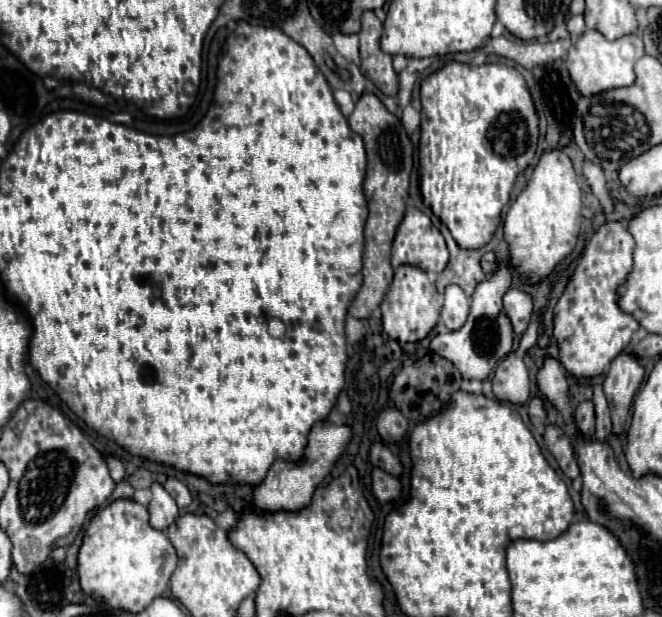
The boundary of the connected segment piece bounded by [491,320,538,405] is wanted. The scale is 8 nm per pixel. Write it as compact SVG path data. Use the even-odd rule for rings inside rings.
M532 320L528 329L523 334L519 347L511 351L495 369L495 375L491 379L493 393L499 401L509 403L527 403L529 399L529 373L523 363L526 351L537 344L538 323Z

